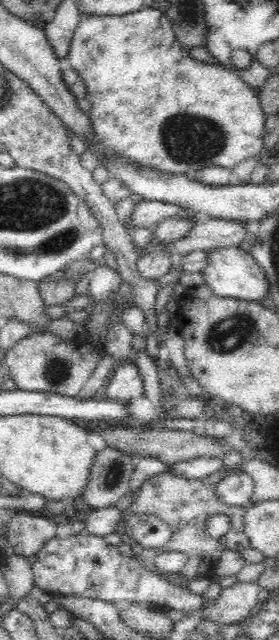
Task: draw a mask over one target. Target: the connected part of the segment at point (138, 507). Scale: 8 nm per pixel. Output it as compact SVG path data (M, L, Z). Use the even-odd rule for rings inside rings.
M167 471L167 472L163 472L163 473L161 473L161 474L157 474L157 475L155 475L155 476L151 476L151 478L147 478L147 480L145 480L145 482L143 482L143 487L141 488L141 490L139 490L139 492L138 492L137 494L135 494L134 503L131 504L131 506L129 506L129 508L127 508L126 510L123 510L123 516L124 516L124 518L122 519L122 521L123 521L124 523L126 523L127 520L129 520L128 516L129 516L129 515L133 515L133 514L153 514L154 516L157 516L160 520L163 520L163 522L165 522L166 524L169 524L169 527L171 527L171 529L172 529L172 535L170 536L170 539L166 542L166 544L163 545L161 548L158 548L158 549L144 549L143 546L141 546L141 545L139 545L139 544L134 544L132 541L130 541L130 539L128 538L128 536L127 536L127 534L126 534L126 532L125 532L126 526L125 526L124 523L121 523L121 524L119 525L119 528L117 528L115 531L116 531L117 533L119 533L124 540L128 540L129 542L131 542L131 543L133 544L133 549L134 549L133 556L137 557L137 558L138 558L140 561L142 561L148 568L152 568L153 570L156 570L156 569L155 569L155 566L156 566L156 564L155 564L155 557L156 557L156 555L158 555L158 554L163 554L163 552L169 552L169 551L183 552L183 554L186 554L186 555L188 556L188 561L187 561L187 564L181 569L181 572L165 573L165 574L163 575L164 577L167 578L167 580L168 580L168 582L169 582L170 584L177 585L177 586L181 586L181 587L186 587L187 584L188 584L189 582L191 582L191 580L194 580L195 578L198 578L198 577L206 577L206 576L211 577L211 574L214 572L214 568L215 568L215 566L217 566L217 562L219 562L219 556L221 556L221 552L223 552L223 550L234 550L235 552L239 552L240 550L243 550L243 549L245 549L245 548L249 548L249 547L250 547L249 539L247 538L247 535L246 535L246 532L245 532L245 526L244 526L245 514L246 514L246 512L247 512L247 508L245 508L245 507L243 507L243 506L227 505L227 504L225 504L225 502L221 501L220 498L217 496L217 487L215 487L215 484L217 484L217 482L219 482L219 481L221 480L222 475L223 475L222 473L216 471L214 474L211 474L209 477L203 478L202 480L201 480L201 479L200 479L200 480L188 480L187 478L182 478L181 476L172 474L170 471ZM214 515L227 515L227 516L229 516L229 518L231 519L231 528L227 531L227 533L226 533L223 537L213 538L213 537L211 537L211 536L207 533L207 531L205 531L205 529L206 529L206 524L207 524L206 521L207 521L209 518L213 517Z

